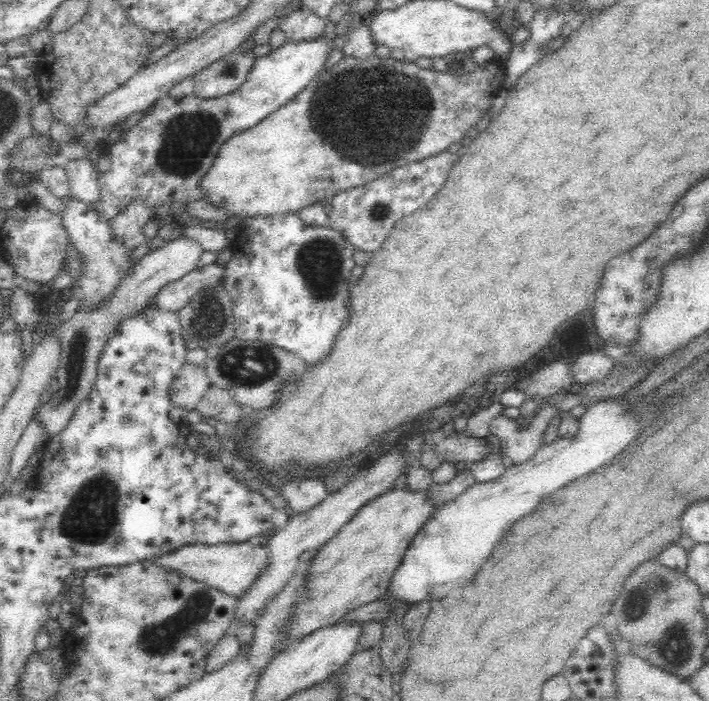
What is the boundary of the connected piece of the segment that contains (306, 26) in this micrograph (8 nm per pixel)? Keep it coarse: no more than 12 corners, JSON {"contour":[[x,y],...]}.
{"contour":[[298,12],[281,22],[289,42],[322,38],[327,18]]}

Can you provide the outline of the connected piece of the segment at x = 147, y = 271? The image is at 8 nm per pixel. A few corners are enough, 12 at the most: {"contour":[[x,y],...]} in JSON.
{"contour":[[190,237],[146,253],[56,329],[60,383],[38,415],[60,432],[109,338],[196,268]]}

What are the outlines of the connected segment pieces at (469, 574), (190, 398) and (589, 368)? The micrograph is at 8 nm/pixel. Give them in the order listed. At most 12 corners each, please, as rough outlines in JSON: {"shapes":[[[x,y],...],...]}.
{"shapes":[[[620,399],[576,436],[446,501],[389,586],[412,603],[471,581],[518,519],[611,460]],[[184,363],[170,387],[170,408],[194,410],[212,384]],[[600,350],[582,352],[568,366],[573,384],[604,378],[612,359]]]}

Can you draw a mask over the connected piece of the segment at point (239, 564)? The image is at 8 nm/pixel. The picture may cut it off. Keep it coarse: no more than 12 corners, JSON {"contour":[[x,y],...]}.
{"contour":[[193,544],[154,561],[238,598],[267,571],[268,547]]}

